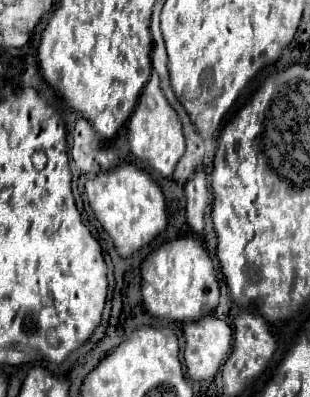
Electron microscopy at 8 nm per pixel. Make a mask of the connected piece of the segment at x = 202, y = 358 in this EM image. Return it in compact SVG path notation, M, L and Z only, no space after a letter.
M214 314L184 324L184 360L192 380L210 380L230 354L232 330Z

